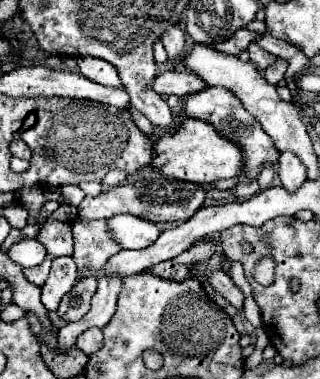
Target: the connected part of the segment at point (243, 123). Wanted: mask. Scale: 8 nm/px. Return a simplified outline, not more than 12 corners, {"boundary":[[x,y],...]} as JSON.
{"boundary":[[224,86],[184,100],[186,116],[212,122],[242,146],[244,172],[236,198],[258,192],[262,162],[280,156],[272,138]]}

